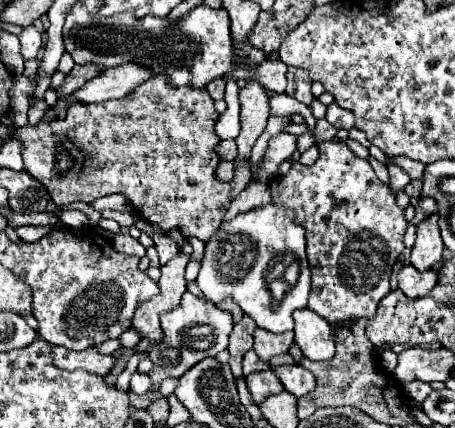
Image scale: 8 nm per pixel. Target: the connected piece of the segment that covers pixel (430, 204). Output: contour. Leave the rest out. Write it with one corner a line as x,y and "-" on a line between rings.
422,198
422,200
416,204
416,216
414,216
412,224
414,224
414,226
418,226
424,218
432,216
434,212
436,212
436,202
434,202
432,198

